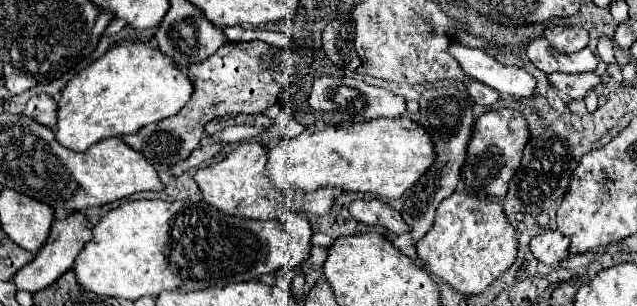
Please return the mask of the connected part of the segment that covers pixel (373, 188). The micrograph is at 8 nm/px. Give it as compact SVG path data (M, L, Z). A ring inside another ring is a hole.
M409 116L399 118L377 118L359 124L329 124L323 128L309 126L303 134L279 142L267 160L267 176L277 186L277 190L303 190L313 192L319 186L333 186L343 192L363 192L379 198L401 198L405 190L409 190L421 176L427 174L431 164L435 162L437 152L431 144L431 134L423 126L419 126Z

